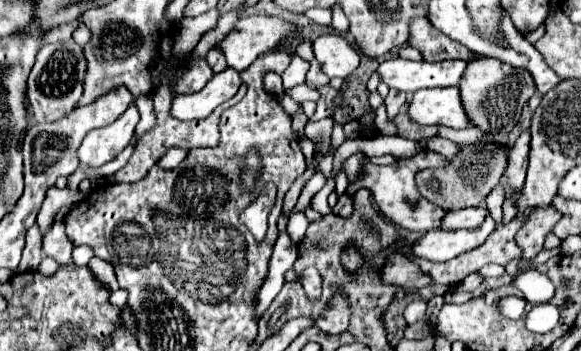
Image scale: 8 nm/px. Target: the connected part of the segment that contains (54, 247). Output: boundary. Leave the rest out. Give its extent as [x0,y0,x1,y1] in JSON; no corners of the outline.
[43,222,73,264]

